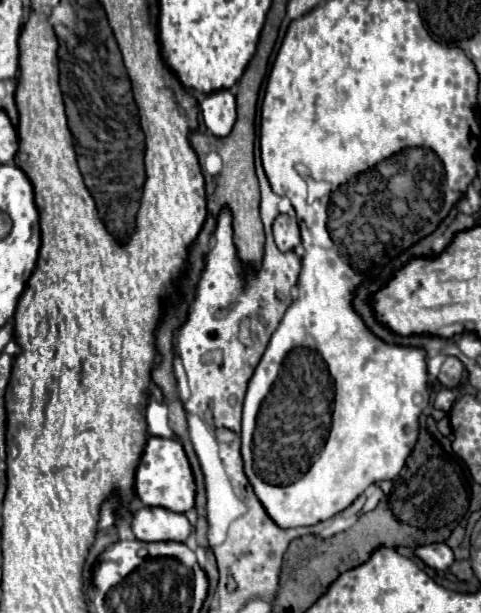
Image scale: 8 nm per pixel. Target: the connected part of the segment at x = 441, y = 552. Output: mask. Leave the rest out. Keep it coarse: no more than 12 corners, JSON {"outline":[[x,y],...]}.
{"outline":[[447,544],[419,546],[417,556],[435,570],[453,564]]}

